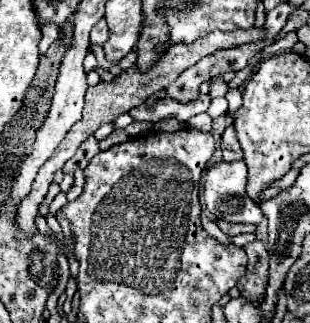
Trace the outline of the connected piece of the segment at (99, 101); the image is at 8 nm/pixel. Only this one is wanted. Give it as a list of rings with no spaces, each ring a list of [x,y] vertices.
[[[252,27],[252,29],[246,29],[246,31],[242,31],[242,29],[236,29],[236,31],[210,31],[208,35],[196,39],[196,41],[190,43],[190,45],[184,45],[184,43],[170,45],[170,49],[162,55],[162,59],[160,59],[152,69],[148,69],[146,73],[140,73],[140,71],[136,69],[136,65],[134,65],[130,71],[120,73],[112,83],[104,83],[104,81],[102,81],[102,83],[98,83],[96,87],[88,87],[88,91],[86,91],[86,101],[84,101],[84,111],[82,111],[82,119],[66,133],[64,141],[56,147],[54,155],[40,167],[40,171],[38,171],[34,183],[32,183],[32,191],[24,197],[24,203],[20,203],[20,207],[18,207],[18,217],[16,217],[16,221],[18,221],[18,227],[24,231],[26,239],[32,239],[32,235],[38,233],[38,229],[36,229],[38,207],[40,207],[40,203],[44,201],[44,197],[46,197],[46,193],[48,193],[48,187],[50,187],[50,183],[52,183],[54,173],[56,173],[58,169],[62,169],[68,159],[72,159],[72,155],[74,155],[74,151],[80,147],[80,143],[84,143],[84,139],[88,139],[90,135],[94,135],[94,131],[96,131],[100,125],[112,123],[118,115],[128,113],[130,109],[134,109],[134,107],[138,107],[140,103],[144,103],[152,93],[156,93],[156,91],[160,91],[160,89],[166,89],[170,83],[174,83],[174,81],[180,77],[182,71],[186,71],[188,67],[192,67],[192,65],[194,65],[196,61],[200,61],[202,57],[212,55],[212,53],[218,51],[218,49],[240,47],[240,45],[244,45],[244,43],[256,43],[256,41],[260,41],[260,39],[264,39],[264,27]]]

